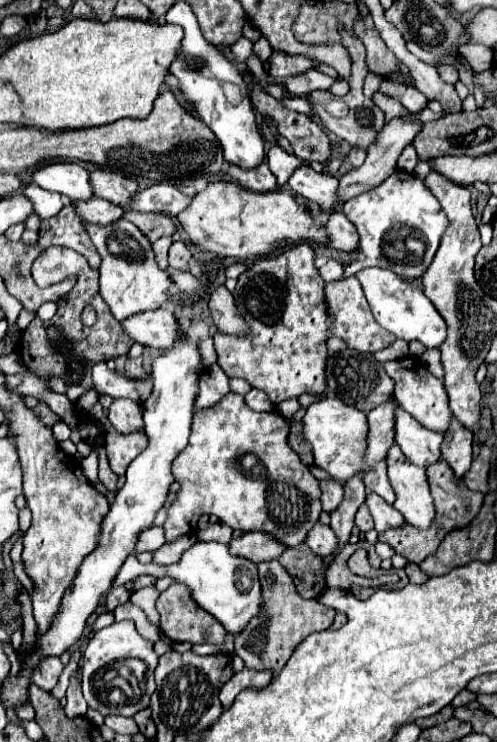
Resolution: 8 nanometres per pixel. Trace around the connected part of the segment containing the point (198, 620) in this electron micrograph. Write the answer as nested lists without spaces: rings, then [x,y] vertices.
[[[171,584],[167,590],[163,590],[157,598],[157,612],[161,616],[159,620],[159,628],[161,632],[171,640],[171,642],[191,642],[191,644],[213,644],[213,646],[223,646],[227,632],[223,630],[221,622],[207,614],[203,608],[195,606],[195,602],[191,602],[189,590],[183,584]]]

